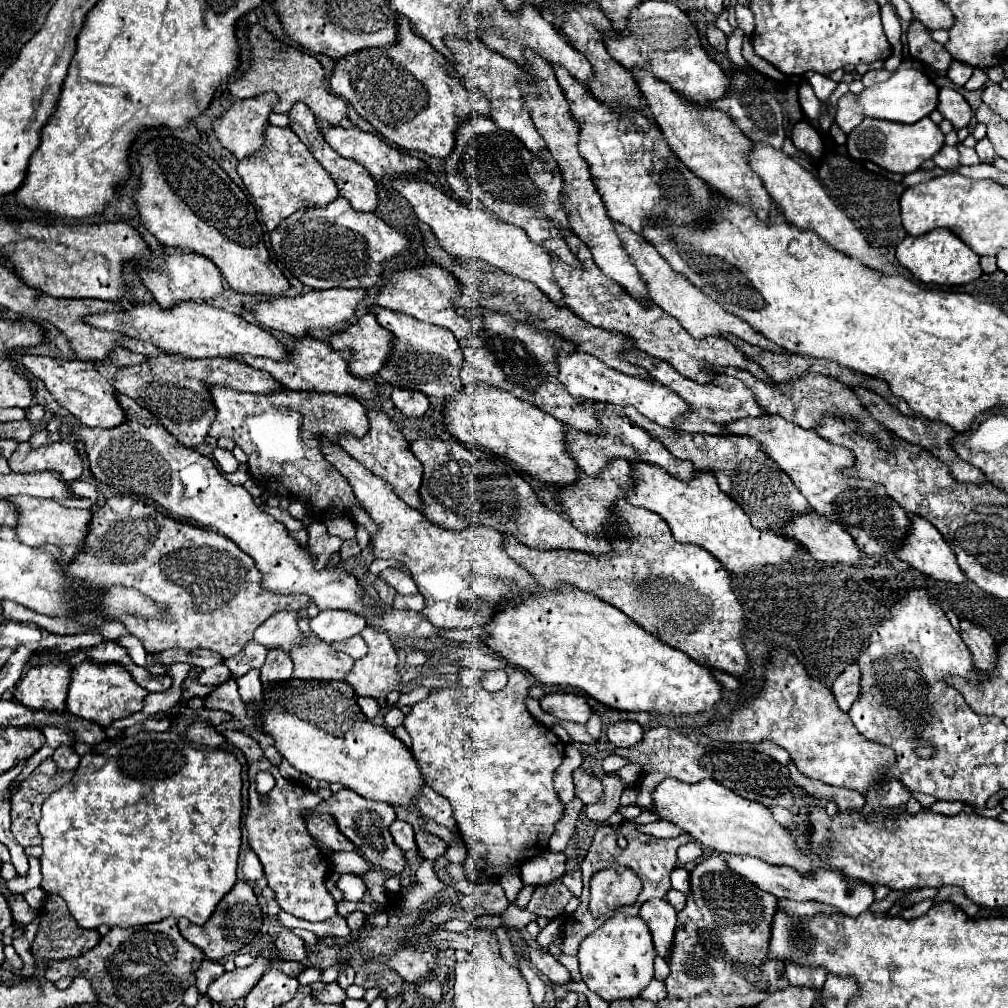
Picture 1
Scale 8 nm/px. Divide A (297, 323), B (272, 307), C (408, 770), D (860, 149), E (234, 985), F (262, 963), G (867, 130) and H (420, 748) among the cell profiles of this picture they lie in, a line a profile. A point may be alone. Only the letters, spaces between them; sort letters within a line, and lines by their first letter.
A B
C
D G
E F
H

